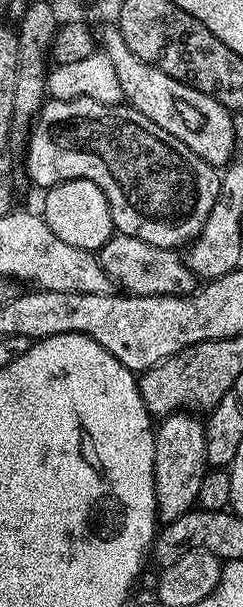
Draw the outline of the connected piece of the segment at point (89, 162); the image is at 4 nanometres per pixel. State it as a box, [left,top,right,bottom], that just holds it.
[27,97,221,249]

